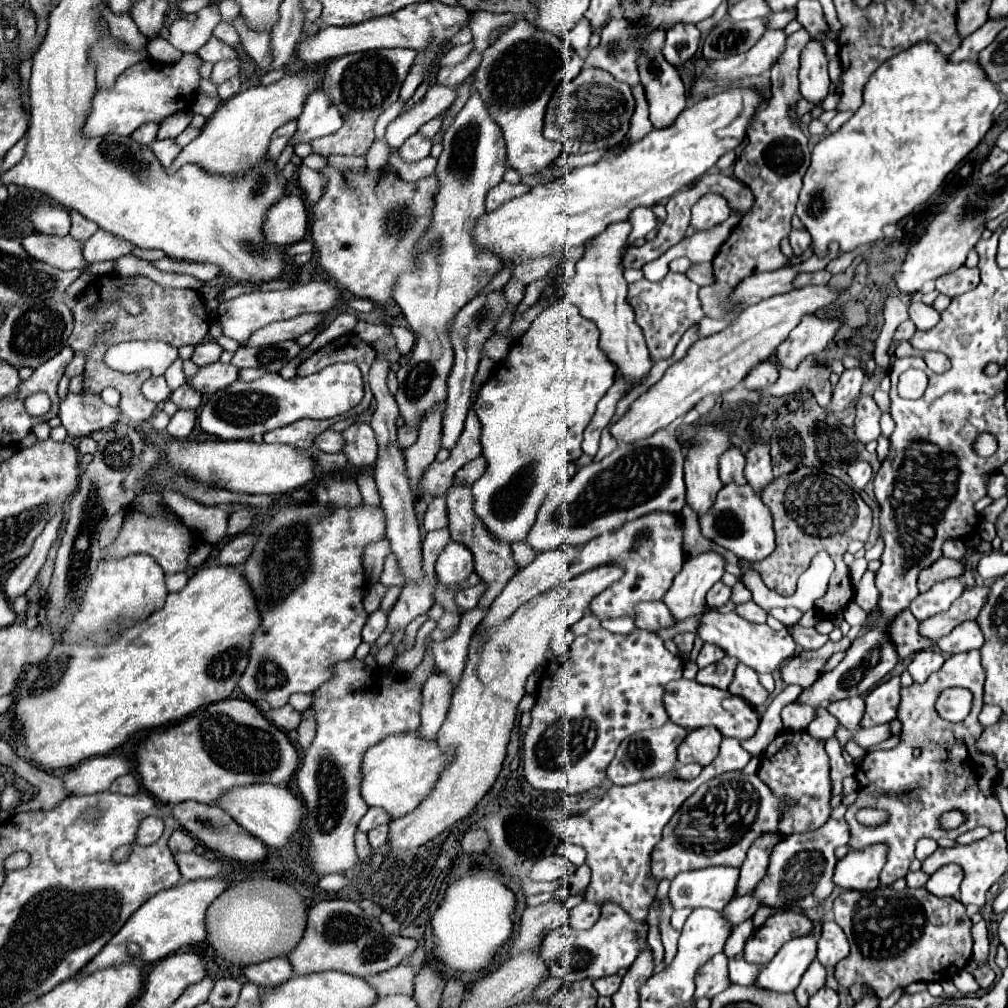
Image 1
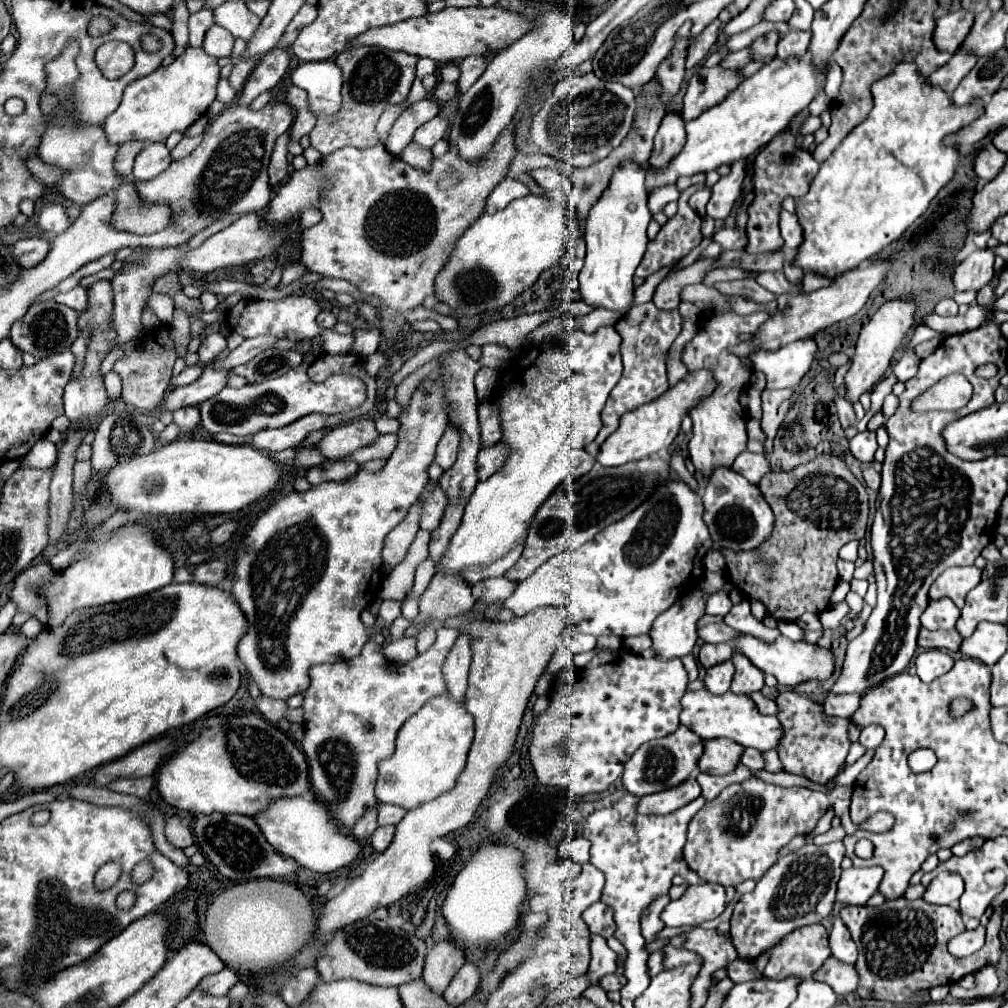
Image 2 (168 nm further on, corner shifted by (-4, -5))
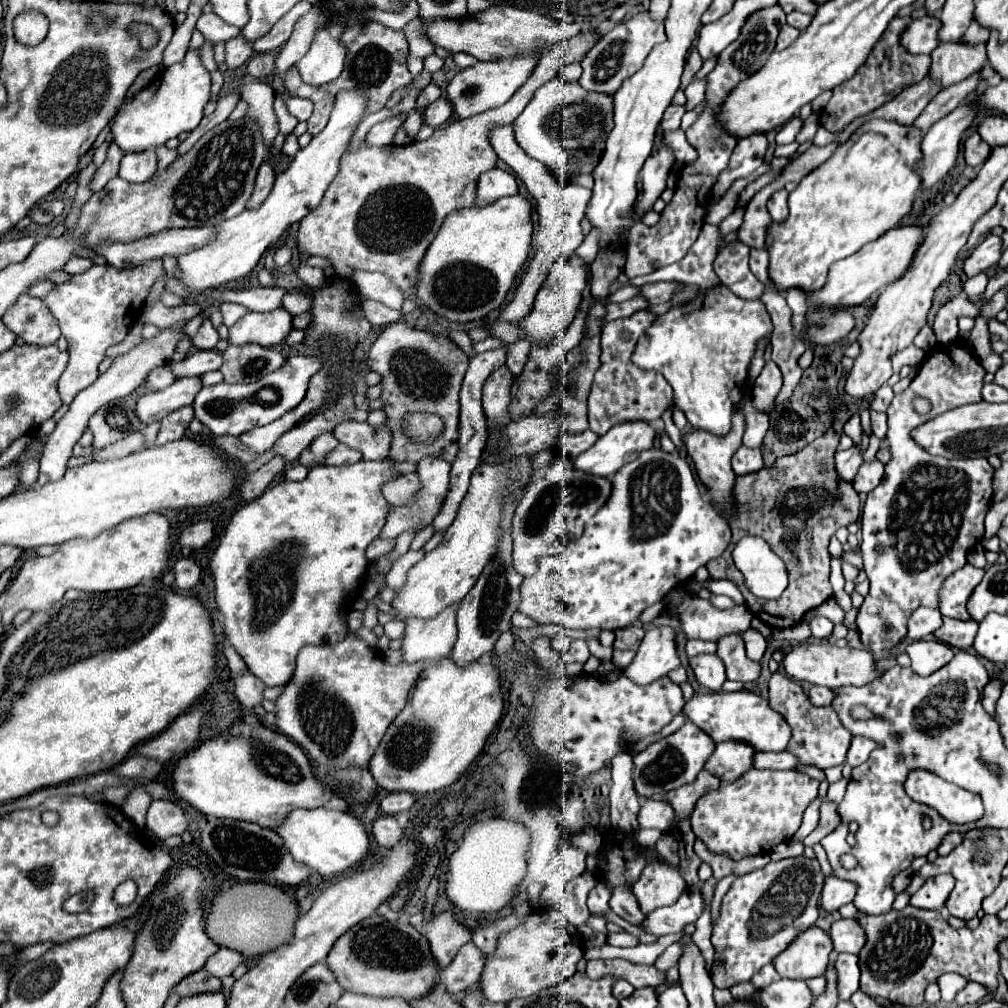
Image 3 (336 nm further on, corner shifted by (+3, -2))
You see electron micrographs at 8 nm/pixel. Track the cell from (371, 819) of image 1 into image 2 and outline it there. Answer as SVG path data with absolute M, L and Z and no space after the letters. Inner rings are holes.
M380 804L378 806L378 826L388 826L388 824L398 824L404 818L406 810L396 808L394 804Z

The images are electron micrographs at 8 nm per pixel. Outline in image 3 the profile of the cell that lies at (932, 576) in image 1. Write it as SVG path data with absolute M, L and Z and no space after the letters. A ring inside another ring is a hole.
M965 565L957 573L949 575L941 589L941 607L939 607L941 613L953 619L971 621L971 615L967 613L967 601L973 589L981 583L983 575L985 571L973 565Z

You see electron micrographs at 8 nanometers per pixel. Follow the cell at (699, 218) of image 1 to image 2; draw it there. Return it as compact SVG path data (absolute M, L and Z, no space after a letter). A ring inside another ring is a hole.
M744 158L744 160L738 160L736 164L732 164L730 174L728 176L722 176L712 186L712 198L706 204L706 216L710 216L714 220L724 220L732 212L736 200L742 194L742 180L748 174L746 162L748 160Z

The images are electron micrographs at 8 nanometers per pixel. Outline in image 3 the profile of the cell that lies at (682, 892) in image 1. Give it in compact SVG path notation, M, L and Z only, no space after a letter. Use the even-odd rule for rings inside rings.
M689 887L677 899L677 903L651 911L645 917L645 921L641 921L641 925L637 925L637 927L643 929L643 933L647 933L647 935L663 937L669 933L679 933L685 929L685 925L695 923L699 919L701 911L703 911L701 891L699 891L699 887Z

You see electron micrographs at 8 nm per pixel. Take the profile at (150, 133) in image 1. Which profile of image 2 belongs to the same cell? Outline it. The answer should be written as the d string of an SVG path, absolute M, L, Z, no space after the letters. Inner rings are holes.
M126 142L120 146L118 150L118 156L116 156L116 170L122 174L122 176L130 176L132 174L132 166L134 166L134 160L138 156L138 152L144 148L146 144L144 142Z

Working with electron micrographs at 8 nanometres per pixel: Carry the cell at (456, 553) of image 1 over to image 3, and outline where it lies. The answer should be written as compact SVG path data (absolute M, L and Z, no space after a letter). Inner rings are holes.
M453 605L453 609L445 609L445 613L439 613L431 621L409 621L409 625L405 627L405 637L403 637L403 647L401 647L403 663L419 663L419 661L441 659L449 655L457 637L455 611L457 611L457 605Z

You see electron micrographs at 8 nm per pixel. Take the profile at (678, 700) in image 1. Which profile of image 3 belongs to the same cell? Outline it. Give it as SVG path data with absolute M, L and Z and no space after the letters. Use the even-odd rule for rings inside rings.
M735 691L735 693L697 693L689 703L685 703L683 713L697 727L705 729L715 743L721 741L743 741L753 745L757 751L785 751L791 739L791 727L785 723L781 713L769 707L769 701L751 691ZM713 733L723 733L723 737L713 737Z

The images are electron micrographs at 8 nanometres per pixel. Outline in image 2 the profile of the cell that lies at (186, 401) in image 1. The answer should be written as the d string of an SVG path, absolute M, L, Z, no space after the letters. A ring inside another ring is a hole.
M184 406L184 408L174 410L174 424L180 426L184 430L184 434L194 430L198 422L200 422L200 408L198 406Z

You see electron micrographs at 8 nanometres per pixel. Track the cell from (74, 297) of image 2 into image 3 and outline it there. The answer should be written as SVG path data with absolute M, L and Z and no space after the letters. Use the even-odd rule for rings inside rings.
M35 281L35 283L27 289L27 293L33 295L33 297L45 297L45 293L47 293L49 289L53 289L53 285L55 285L55 283L51 283L51 281Z

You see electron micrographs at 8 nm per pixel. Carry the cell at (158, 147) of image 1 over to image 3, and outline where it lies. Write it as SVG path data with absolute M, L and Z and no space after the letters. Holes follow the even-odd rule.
M149 149L141 153L125 153L119 175L121 179L131 183L145 183L155 175L155 169L157 169L155 149Z

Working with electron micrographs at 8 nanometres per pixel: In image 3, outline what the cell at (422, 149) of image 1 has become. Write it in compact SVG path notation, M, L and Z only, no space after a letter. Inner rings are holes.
M439 97L437 101L433 101L427 109L425 109L425 123L431 127L439 127L443 125L453 113L453 105L449 99Z

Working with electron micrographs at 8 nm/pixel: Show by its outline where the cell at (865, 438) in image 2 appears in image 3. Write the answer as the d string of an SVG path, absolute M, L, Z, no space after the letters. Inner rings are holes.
M853 445L847 451L835 453L835 471L841 481L853 483L861 463L863 463L863 455L861 455L861 449L857 449L857 445Z

